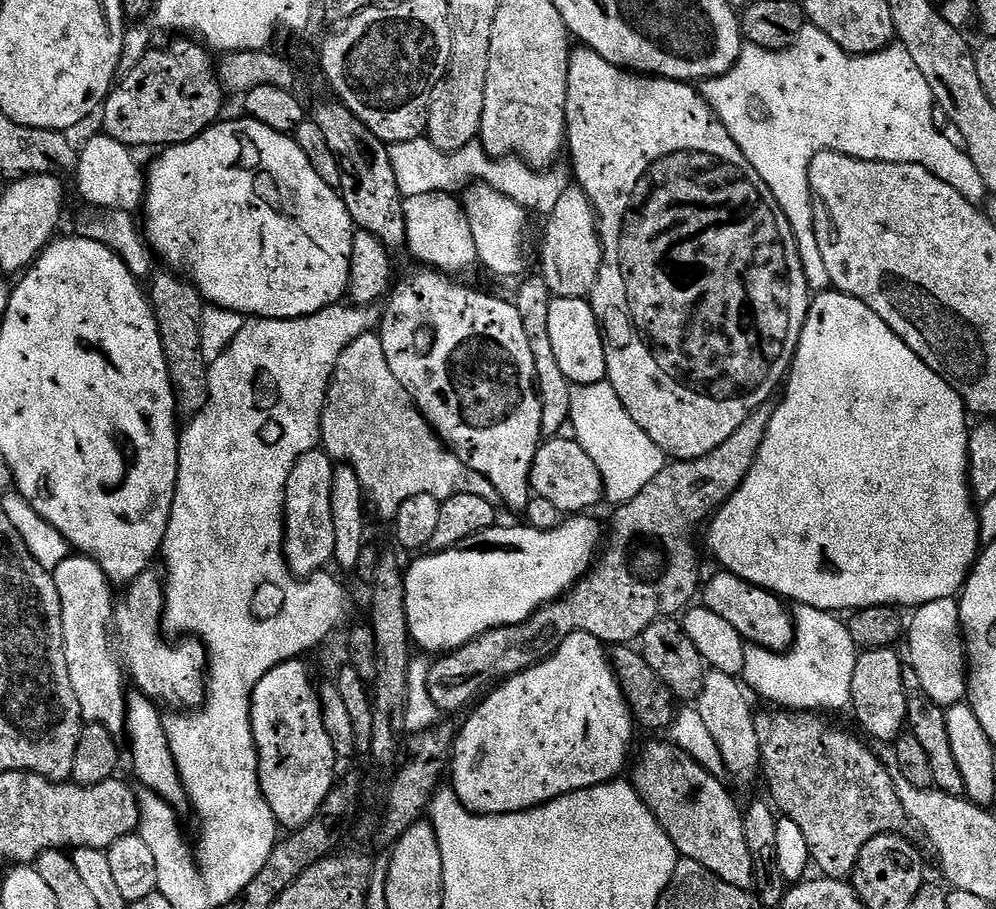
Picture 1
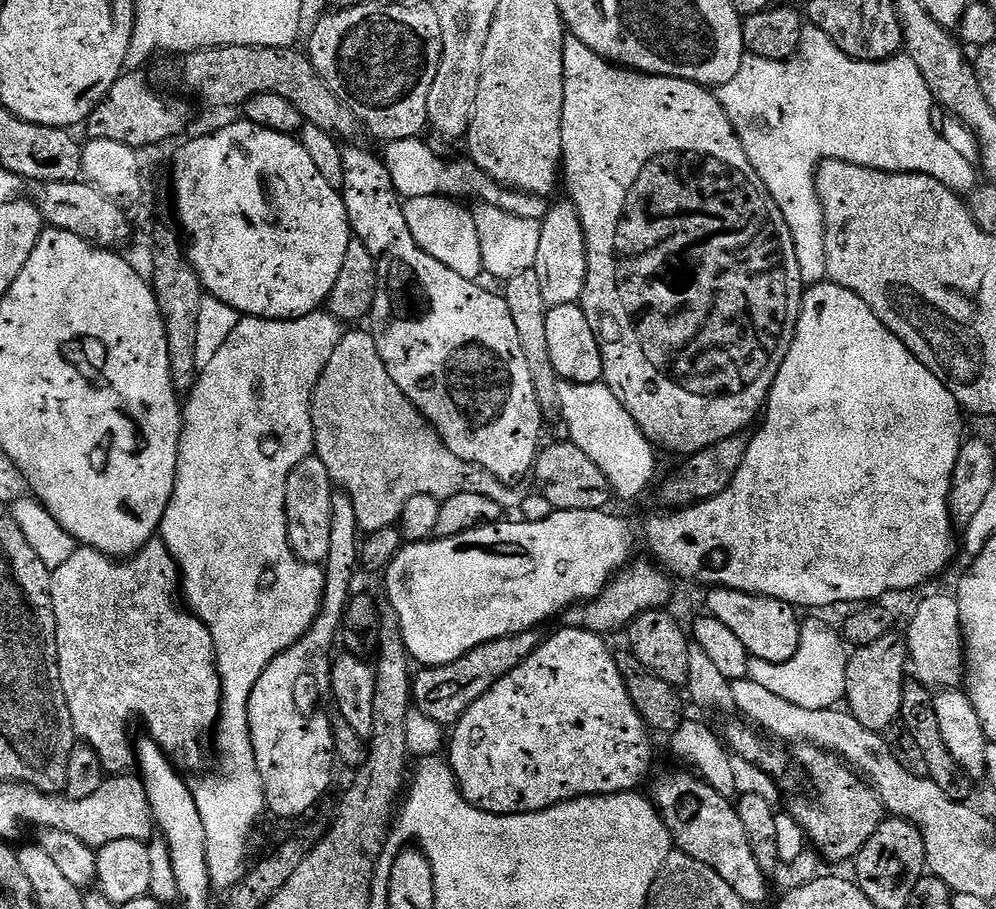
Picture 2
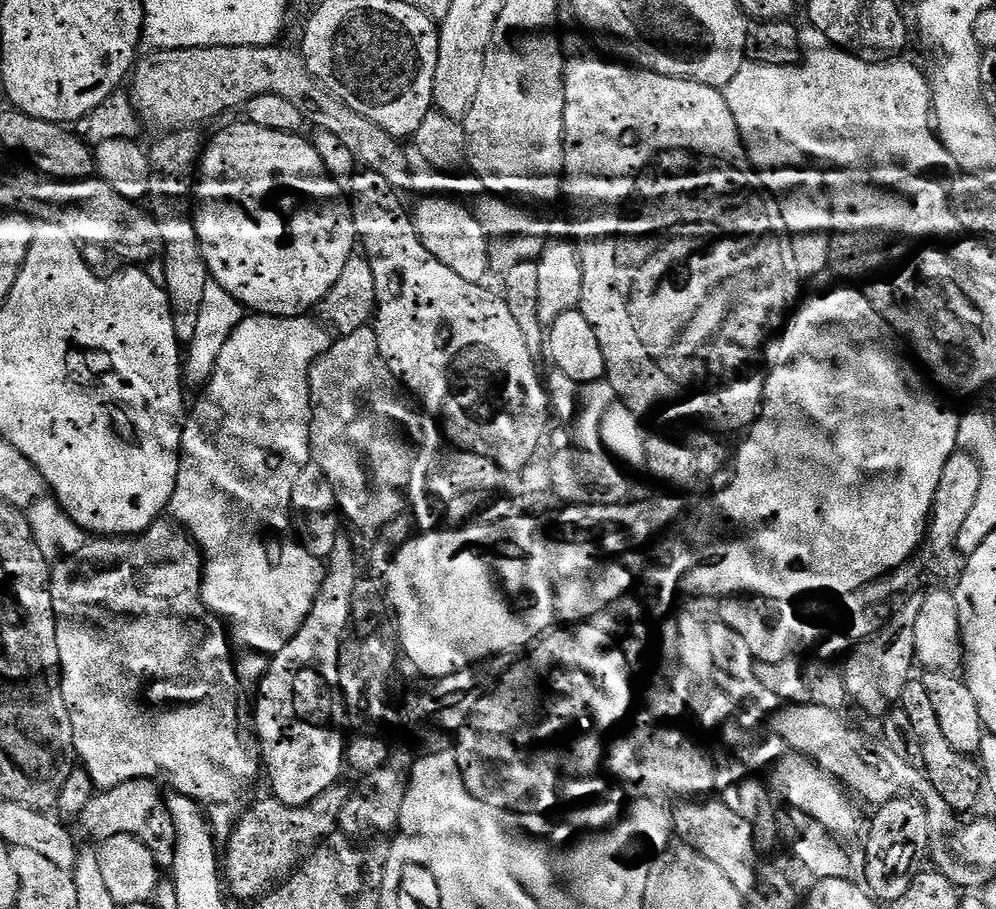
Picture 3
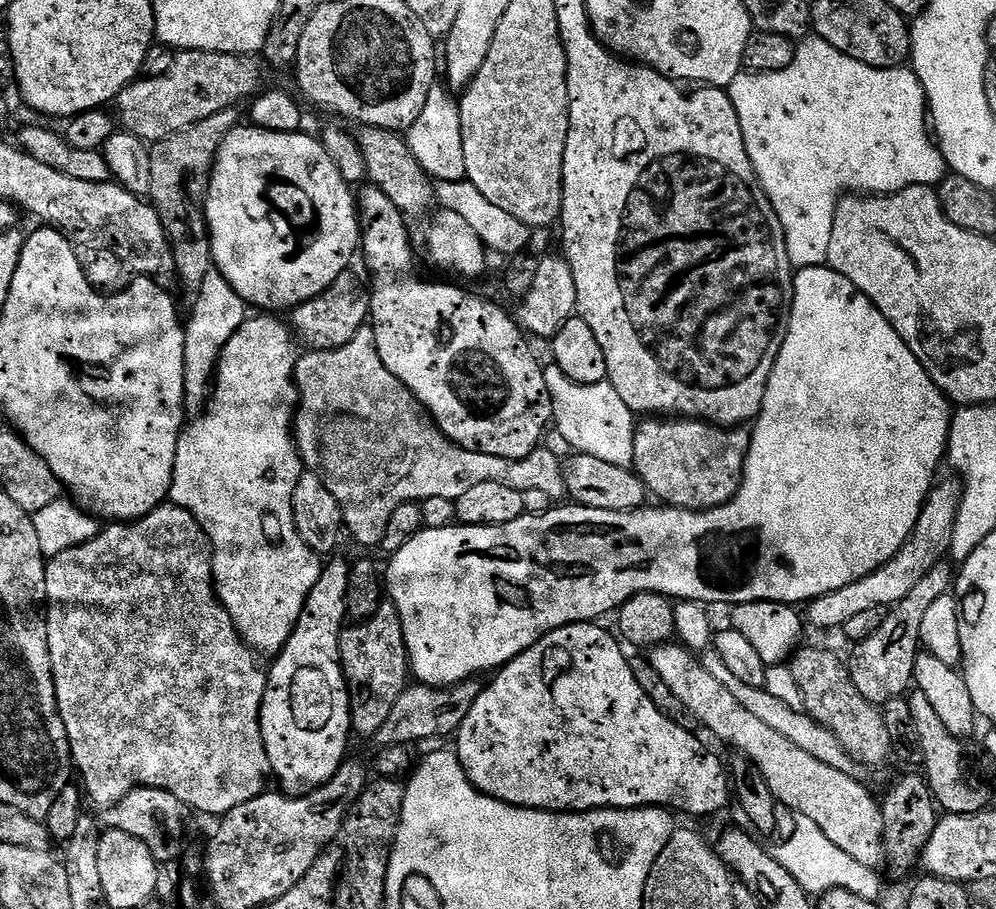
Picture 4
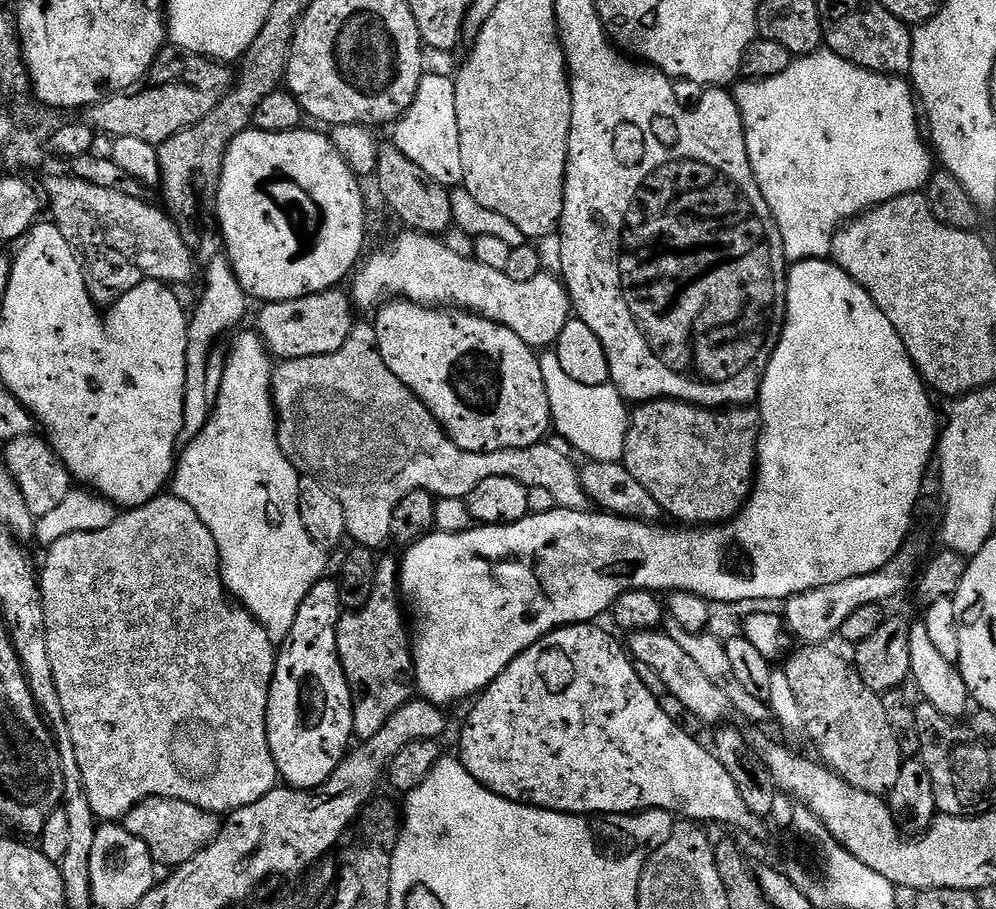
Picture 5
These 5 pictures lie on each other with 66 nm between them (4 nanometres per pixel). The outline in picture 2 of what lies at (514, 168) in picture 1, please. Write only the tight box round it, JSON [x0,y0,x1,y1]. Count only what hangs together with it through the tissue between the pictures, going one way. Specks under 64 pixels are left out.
[382,136,550,221]

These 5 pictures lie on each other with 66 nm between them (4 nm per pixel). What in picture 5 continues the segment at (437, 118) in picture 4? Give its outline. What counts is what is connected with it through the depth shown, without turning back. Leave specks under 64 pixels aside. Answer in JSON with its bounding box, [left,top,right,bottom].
[392,72,465,190]

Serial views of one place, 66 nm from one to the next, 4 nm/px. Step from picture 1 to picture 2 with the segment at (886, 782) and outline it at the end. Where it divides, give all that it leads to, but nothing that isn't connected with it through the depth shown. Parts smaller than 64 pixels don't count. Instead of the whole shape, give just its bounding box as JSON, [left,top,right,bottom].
[790,743,886,861]

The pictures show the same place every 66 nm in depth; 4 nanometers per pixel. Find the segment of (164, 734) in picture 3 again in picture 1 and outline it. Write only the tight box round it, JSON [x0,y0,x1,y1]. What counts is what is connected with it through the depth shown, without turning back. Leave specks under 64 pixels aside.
[52,554,208,734]

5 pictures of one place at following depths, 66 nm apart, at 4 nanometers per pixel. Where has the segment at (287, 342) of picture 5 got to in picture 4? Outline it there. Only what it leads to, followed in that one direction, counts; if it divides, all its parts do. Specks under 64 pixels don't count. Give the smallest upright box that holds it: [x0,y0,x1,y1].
[291,271,372,352]

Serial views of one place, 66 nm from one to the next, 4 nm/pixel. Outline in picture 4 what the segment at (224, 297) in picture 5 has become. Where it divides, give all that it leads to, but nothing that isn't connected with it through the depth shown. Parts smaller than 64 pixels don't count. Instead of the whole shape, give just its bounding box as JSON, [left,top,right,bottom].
[184,270,250,418]

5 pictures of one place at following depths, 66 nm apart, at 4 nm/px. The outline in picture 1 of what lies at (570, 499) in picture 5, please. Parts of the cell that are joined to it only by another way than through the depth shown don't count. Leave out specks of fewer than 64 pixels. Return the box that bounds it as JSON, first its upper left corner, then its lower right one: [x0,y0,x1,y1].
[320,331,501,521]

